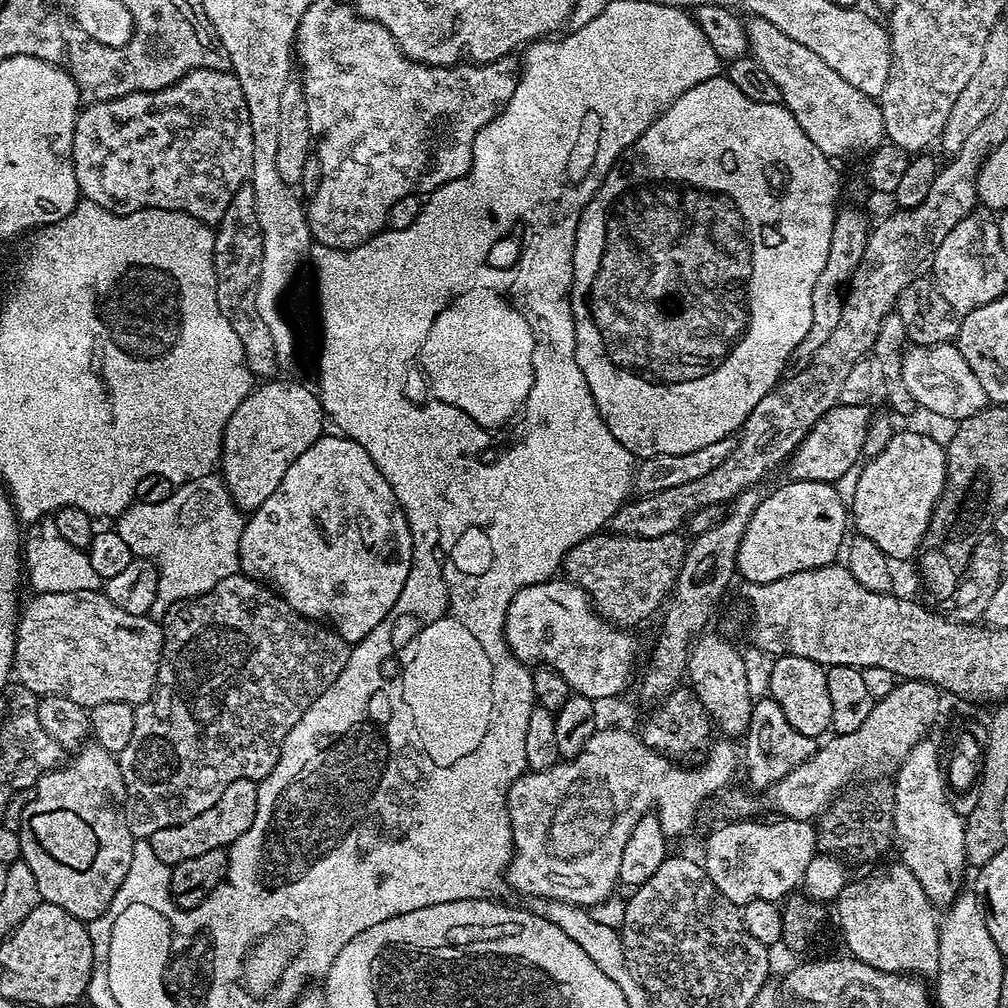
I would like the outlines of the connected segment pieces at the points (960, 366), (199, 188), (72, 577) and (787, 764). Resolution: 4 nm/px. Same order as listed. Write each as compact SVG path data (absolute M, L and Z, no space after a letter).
M955 343L909 347L902 355L902 382L906 382L906 390L910 390L917 406L936 416L945 416L951 422L970 418L970 414L978 414L990 404L982 382L978 382Z
M199 68L188 72L178 82L153 92L135 92L119 96L113 100L98 100L81 107L72 135L72 169L80 187L83 199L102 206L102 210L110 210L119 216L137 212L143 208L158 210L174 210L185 212L198 218L209 226L220 223L222 214L226 214L226 206L230 206L230 198L238 194L238 190L249 183L252 175L252 159L254 158L254 134L250 134L250 110L246 110L246 94L242 94L242 86L238 86L238 78L231 70L210 70Z
M52 518L27 525L22 536L22 568L27 583L28 580L32 583L31 591L36 594L96 592L103 587L103 580L95 574L87 551L62 538Z
M771 698L757 699L752 706L750 714L750 726L742 737L742 764L748 767L748 780L756 788L767 790L773 784L778 783L790 770L802 766L806 758L810 758L816 752L817 741L806 734L798 734L790 722L786 722L786 714L782 714L782 708L778 702Z

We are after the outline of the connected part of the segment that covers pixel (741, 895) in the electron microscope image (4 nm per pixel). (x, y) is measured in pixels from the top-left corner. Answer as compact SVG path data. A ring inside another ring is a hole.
M736 818L733 824L724 824L716 828L708 836L704 844L704 856L702 863L708 872L708 877L722 890L730 902L738 905L746 905L751 900L774 900L783 901L789 894L795 893L801 887L806 866L818 854L816 834L818 831L815 823L807 820L790 820L787 818L776 818L773 824L755 824L752 818Z

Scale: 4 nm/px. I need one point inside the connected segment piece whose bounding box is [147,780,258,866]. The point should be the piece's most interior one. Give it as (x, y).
(226, 821)

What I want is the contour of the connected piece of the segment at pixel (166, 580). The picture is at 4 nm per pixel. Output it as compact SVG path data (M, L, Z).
M213 474L173 487L166 502L132 503L121 516L115 517L114 531L122 538L122 542L126 542L126 546L130 546L133 557L151 558L157 569L162 570L162 594L157 595L152 607L152 612L158 614L181 600L214 590L222 578L230 578L240 572L240 543L245 519L245 513L230 498L223 479Z

